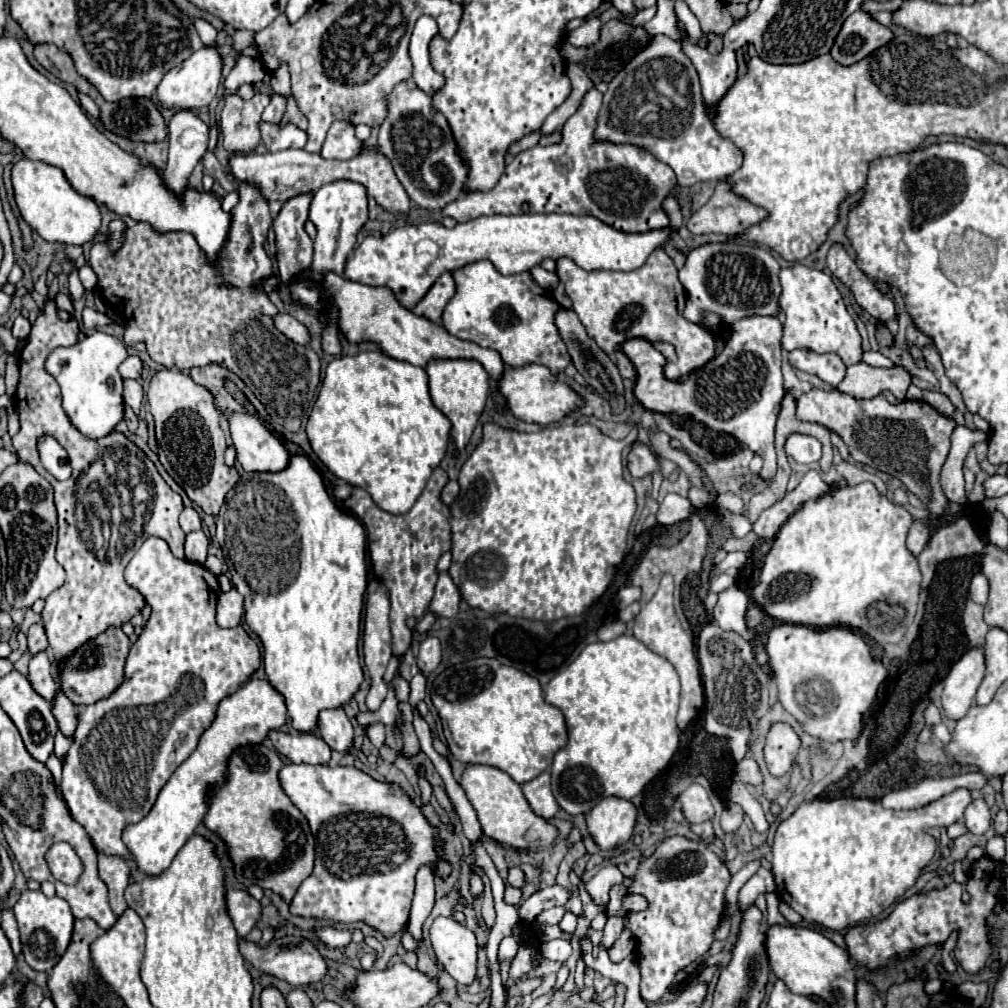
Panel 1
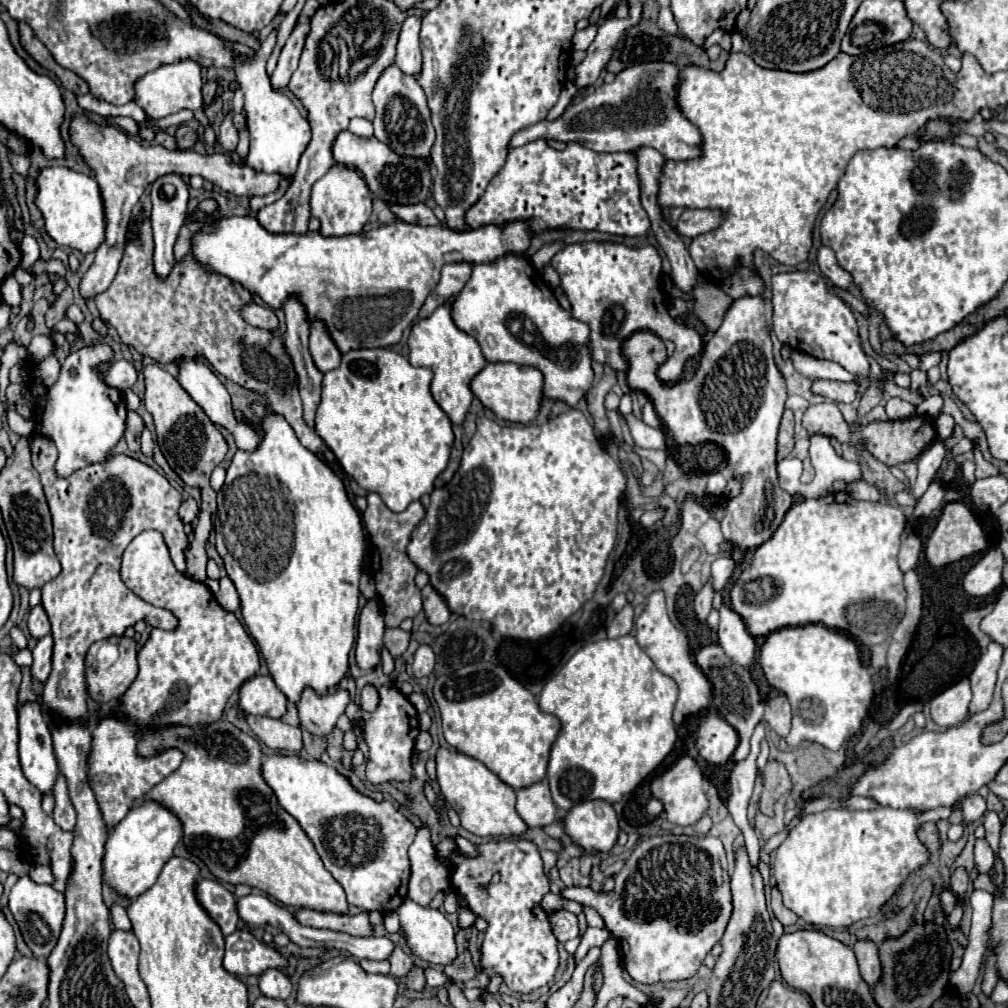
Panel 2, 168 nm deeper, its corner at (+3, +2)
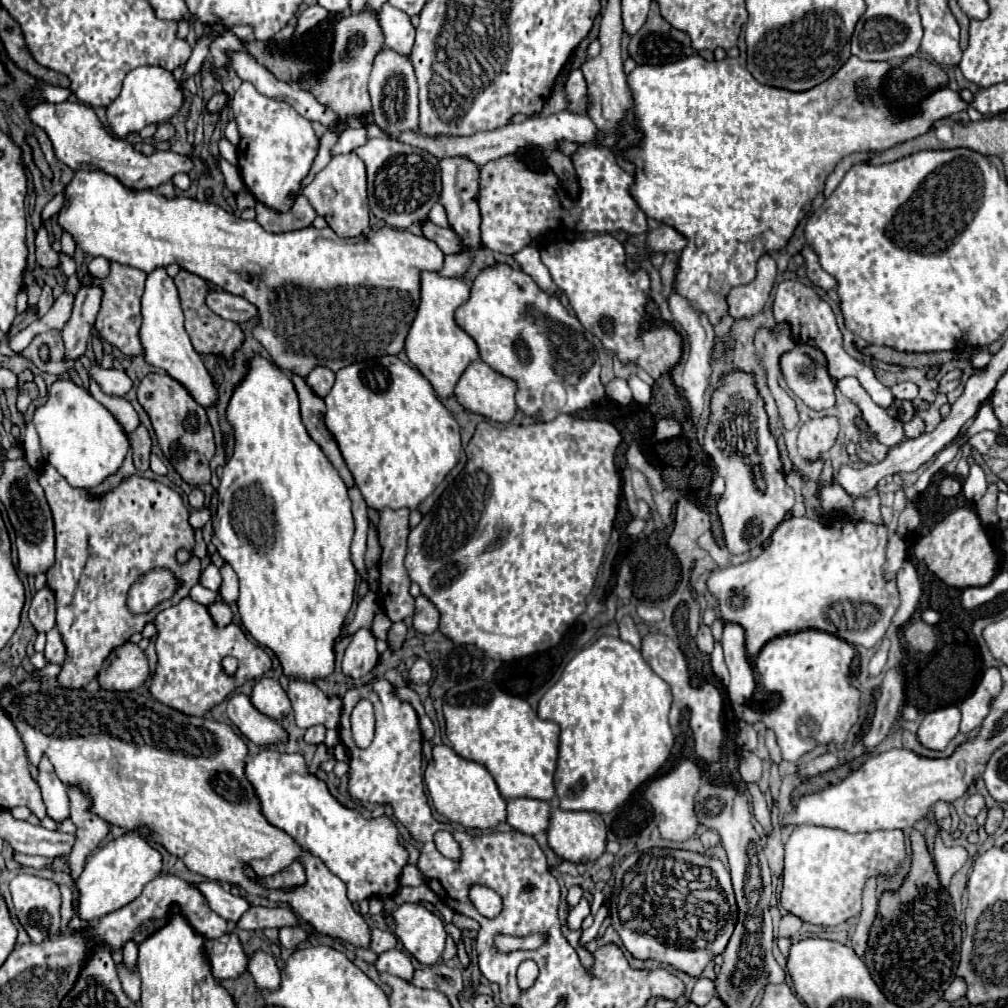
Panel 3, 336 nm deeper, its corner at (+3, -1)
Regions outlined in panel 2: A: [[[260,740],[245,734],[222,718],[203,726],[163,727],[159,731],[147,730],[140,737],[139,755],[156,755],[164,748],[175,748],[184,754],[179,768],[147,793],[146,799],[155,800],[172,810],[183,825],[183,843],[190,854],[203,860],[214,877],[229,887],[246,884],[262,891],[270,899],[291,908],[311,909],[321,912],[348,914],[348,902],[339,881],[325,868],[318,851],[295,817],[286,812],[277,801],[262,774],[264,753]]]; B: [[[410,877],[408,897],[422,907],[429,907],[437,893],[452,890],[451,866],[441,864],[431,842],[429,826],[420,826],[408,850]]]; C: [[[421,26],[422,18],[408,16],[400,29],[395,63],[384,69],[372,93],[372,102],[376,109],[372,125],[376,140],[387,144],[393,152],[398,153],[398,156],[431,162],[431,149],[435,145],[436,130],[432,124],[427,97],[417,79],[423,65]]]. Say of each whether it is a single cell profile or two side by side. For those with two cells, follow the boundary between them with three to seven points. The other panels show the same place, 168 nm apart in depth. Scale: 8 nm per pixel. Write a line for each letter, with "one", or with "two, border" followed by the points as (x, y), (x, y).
A: one
B: one
C: two, border (394, 64), (403, 72), (416, 78)

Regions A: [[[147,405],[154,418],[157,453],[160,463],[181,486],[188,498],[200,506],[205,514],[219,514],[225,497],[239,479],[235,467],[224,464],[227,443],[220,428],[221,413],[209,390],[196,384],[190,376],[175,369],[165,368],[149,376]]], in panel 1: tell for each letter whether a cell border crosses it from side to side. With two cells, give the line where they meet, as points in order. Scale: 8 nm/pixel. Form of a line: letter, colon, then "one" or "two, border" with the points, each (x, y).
A: one

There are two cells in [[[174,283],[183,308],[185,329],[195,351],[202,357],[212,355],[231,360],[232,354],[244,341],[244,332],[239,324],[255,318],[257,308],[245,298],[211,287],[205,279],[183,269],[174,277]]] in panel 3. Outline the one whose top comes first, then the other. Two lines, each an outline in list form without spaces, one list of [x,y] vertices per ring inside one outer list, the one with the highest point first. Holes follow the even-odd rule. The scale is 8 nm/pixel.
[[[183,269],[174,277],[174,283],[177,287],[179,300],[184,313],[184,325],[191,339],[191,344],[200,356],[217,356],[227,360],[232,359],[232,354],[240,347],[244,341],[243,331],[238,323],[225,320],[219,315],[213,313],[205,304],[205,296],[209,292],[210,284],[189,271]]]
[[[214,287],[207,292],[205,304],[219,317],[238,324],[255,318],[258,313],[257,308],[245,298]]]

